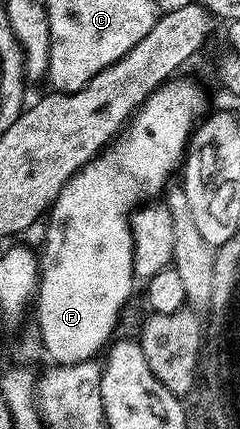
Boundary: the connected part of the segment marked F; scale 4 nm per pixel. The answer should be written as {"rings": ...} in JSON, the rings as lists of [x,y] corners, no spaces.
{"rings":[[[182,77],[165,82],[160,89],[147,96],[121,137],[83,170],[70,177],[68,184],[64,184],[60,196],[56,196],[48,211],[46,239],[40,246],[36,321],[43,336],[43,347],[47,349],[51,363],[71,366],[77,362],[91,361],[97,355],[94,353],[98,349],[101,351],[115,337],[114,329],[118,326],[118,317],[121,316],[122,309],[136,285],[134,237],[130,231],[129,217],[139,204],[153,203],[157,199],[154,197],[158,193],[159,197],[171,185],[170,177],[179,173],[191,145],[196,129],[194,117],[207,113],[205,92],[196,83]]]}

